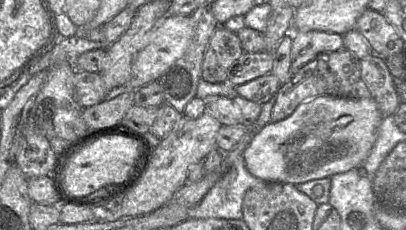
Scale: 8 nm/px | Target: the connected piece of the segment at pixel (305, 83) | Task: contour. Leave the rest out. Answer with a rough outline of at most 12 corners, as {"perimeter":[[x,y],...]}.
{"perimeter":[[345,47],[318,55],[280,85],[271,122],[319,95],[371,97]]}

